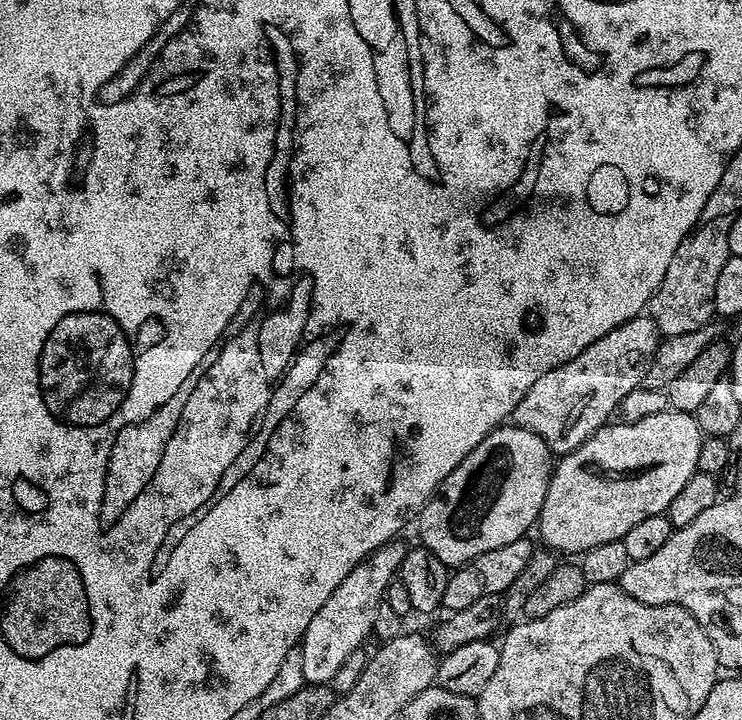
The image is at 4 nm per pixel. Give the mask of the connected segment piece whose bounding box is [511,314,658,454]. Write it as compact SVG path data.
M647 315L620 324L598 342L586 346L582 354L570 358L570 362L542 374L512 411L515 427L538 434L553 454L573 452L613 419L630 390L643 385L657 343L656 324Z

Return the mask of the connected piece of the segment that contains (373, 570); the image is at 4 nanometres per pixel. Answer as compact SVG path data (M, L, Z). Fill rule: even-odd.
M400 542L383 544L371 552L363 562L354 566L346 578L326 598L326 606L314 614L314 622L306 630L298 651L302 654L302 674L310 684L327 684L335 681L340 667L352 656L352 651L363 642L367 636L373 635L374 614L378 614L378 606L385 603L388 587L397 579L400 563L406 551Z

